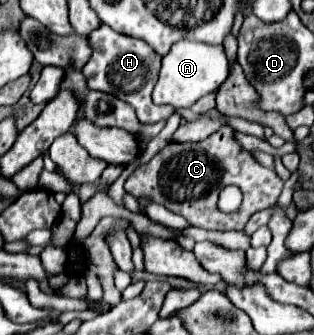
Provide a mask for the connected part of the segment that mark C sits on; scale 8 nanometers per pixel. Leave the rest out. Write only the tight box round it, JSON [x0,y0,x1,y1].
[124,126,282,230]

